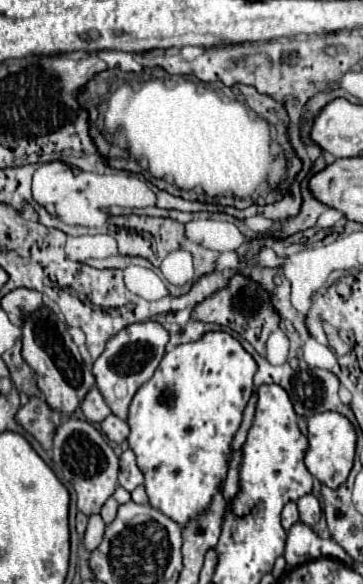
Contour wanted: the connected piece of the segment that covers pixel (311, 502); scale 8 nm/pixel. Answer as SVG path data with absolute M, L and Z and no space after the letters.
M304 495L300 501L298 501L298 513L300 513L300 521L304 525L310 525L314 527L318 521L320 521L320 503L314 495Z

